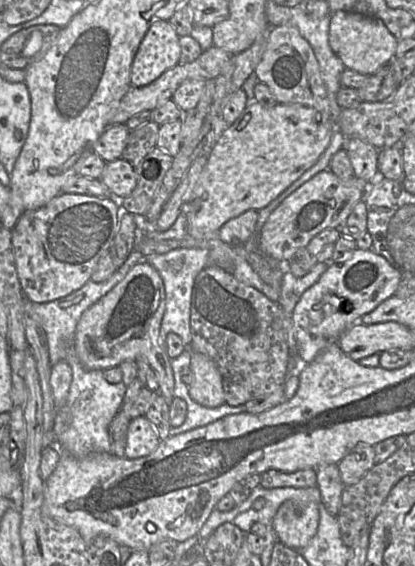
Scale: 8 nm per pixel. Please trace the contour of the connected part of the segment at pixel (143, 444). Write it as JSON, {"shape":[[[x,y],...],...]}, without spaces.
{"shape":[[[144,416],[129,421],[125,440],[125,457],[130,459],[151,454],[161,441],[151,422]]]}

